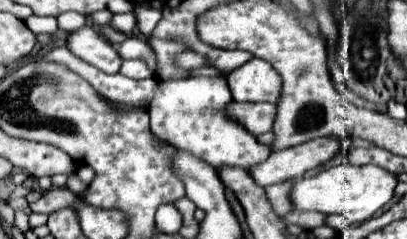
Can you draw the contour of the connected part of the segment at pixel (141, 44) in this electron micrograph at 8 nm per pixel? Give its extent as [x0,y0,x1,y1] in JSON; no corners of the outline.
[118,37,154,73]

